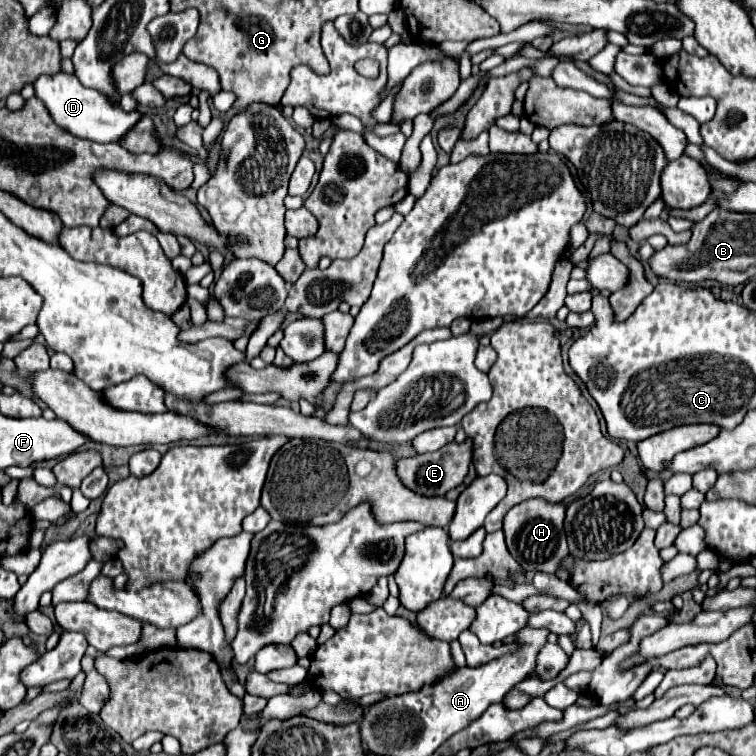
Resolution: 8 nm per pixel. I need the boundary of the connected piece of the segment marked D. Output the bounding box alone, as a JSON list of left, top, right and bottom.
[35,73,141,143]

